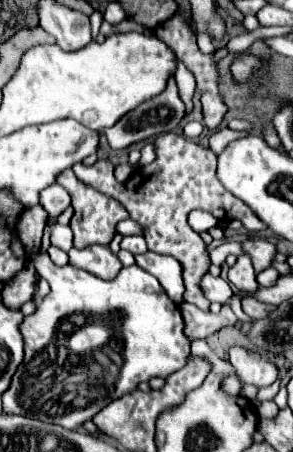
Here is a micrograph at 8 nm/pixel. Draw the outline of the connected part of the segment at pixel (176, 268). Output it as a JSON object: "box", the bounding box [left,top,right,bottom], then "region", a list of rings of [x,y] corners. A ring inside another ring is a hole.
{"box":[136,251,184,305],"region":[[[146,251],[142,255],[136,255],[136,265],[148,271],[150,275],[154,275],[174,303],[180,305],[184,301],[182,299],[184,295],[182,271],[184,269],[178,259],[174,259],[172,255],[160,255],[154,251]]]}

